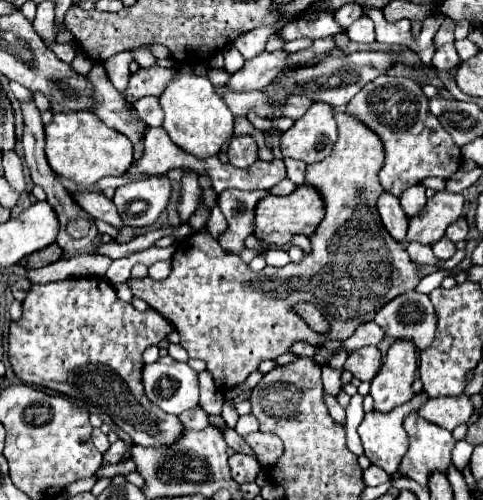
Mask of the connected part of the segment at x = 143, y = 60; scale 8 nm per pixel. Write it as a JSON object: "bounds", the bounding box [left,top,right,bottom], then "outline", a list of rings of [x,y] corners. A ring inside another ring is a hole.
{"bounds":[133,44,157,66],"outline":[[[143,44],[139,48],[133,48],[133,60],[139,66],[153,66],[153,64],[157,64],[157,58],[149,52],[149,46],[147,44]]]}

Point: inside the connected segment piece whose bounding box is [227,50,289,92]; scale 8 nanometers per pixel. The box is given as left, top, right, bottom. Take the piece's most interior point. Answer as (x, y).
(258, 72)

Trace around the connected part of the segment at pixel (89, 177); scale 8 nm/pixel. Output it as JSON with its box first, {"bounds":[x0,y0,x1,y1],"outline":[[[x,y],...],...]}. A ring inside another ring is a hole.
{"bounds":[45,112,133,188],"outline":[[[73,112],[73,114],[53,114],[53,120],[45,126],[45,156],[49,160],[49,166],[55,174],[73,180],[79,186],[91,188],[97,180],[105,176],[121,176],[133,162],[133,144],[129,138],[125,138],[121,132],[105,126],[95,114],[87,112]]]}

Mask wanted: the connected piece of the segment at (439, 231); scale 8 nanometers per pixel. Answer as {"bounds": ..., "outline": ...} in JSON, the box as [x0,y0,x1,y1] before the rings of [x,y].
{"bounds":[405,192,465,244],"outline":[[[437,192],[433,198],[427,200],[425,208],[409,220],[409,232],[405,242],[421,242],[433,244],[443,238],[449,224],[461,218],[465,204],[463,194],[451,192]]]}

